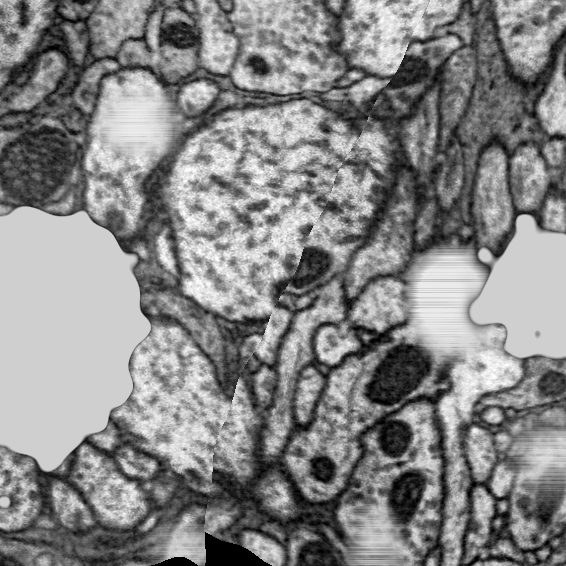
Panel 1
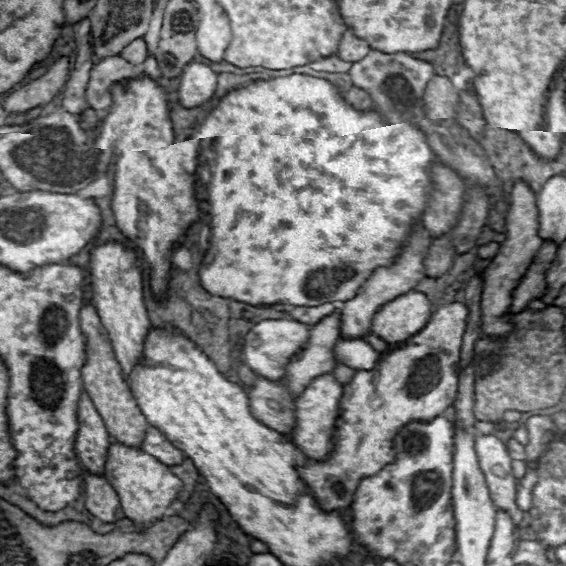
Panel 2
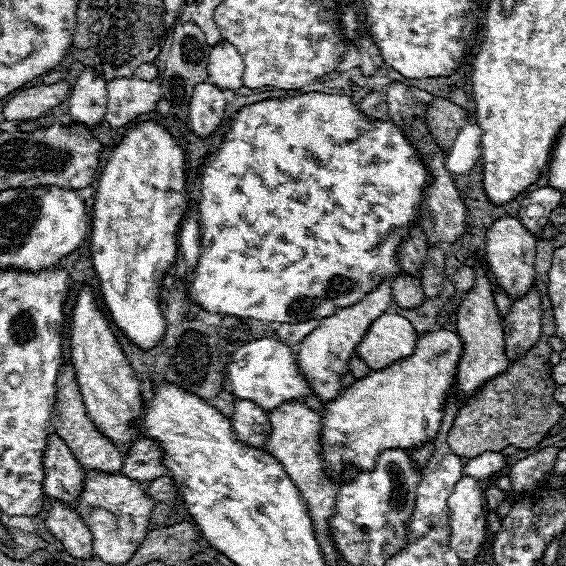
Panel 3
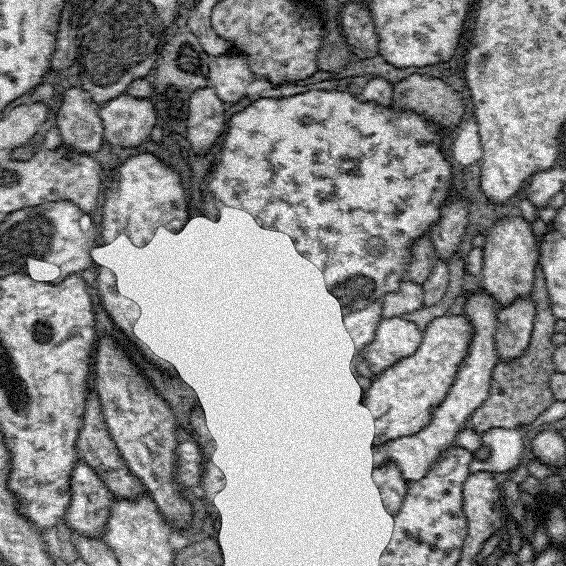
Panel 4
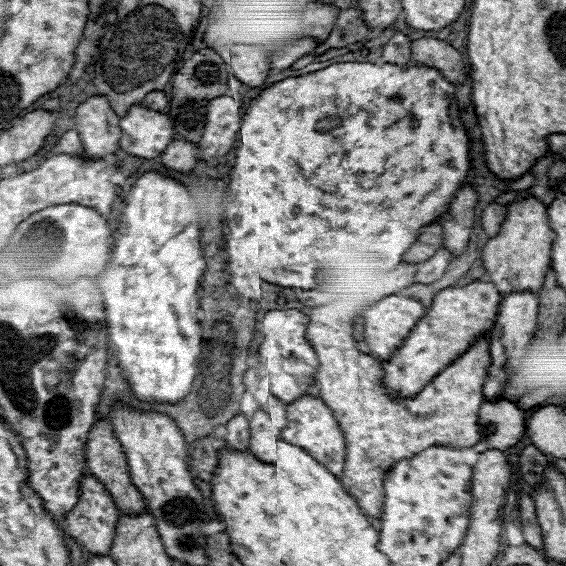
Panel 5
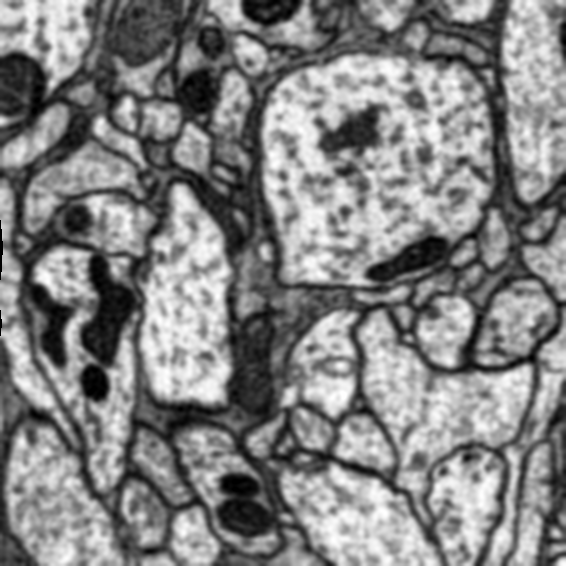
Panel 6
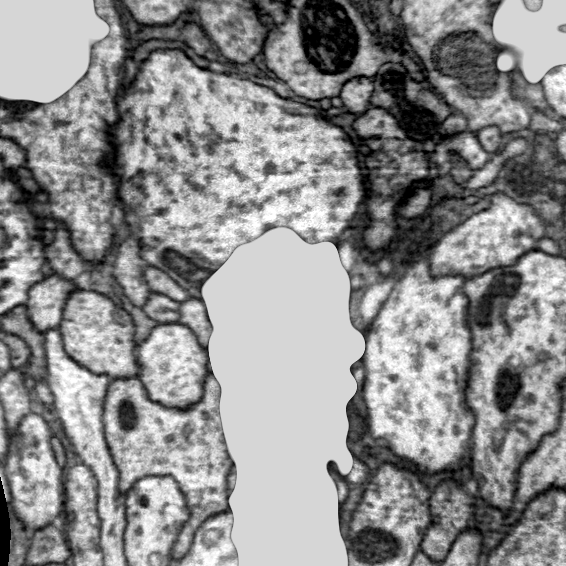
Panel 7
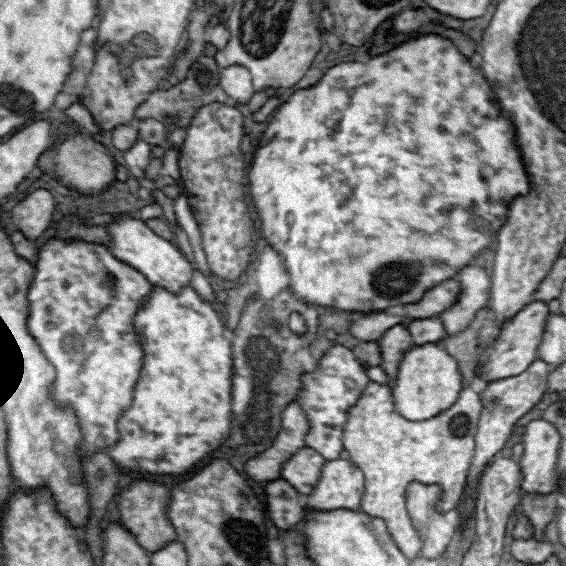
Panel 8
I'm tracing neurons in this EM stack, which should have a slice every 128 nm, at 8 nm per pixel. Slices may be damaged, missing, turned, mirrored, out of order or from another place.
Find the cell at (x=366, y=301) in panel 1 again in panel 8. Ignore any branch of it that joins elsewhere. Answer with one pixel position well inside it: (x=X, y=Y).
(x=429, y=387)

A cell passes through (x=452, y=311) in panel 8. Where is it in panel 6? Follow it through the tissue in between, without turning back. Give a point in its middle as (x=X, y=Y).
(x=494, y=239)

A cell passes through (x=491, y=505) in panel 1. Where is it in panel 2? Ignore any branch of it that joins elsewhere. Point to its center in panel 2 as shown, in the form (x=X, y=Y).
(x=504, y=539)

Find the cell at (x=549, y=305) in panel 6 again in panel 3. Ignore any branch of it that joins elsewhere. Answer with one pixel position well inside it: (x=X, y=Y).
(x=402, y=408)

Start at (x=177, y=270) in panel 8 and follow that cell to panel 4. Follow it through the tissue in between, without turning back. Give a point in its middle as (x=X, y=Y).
(x=51, y=241)

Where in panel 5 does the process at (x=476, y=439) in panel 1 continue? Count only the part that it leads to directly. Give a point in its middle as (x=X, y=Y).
(x=491, y=479)

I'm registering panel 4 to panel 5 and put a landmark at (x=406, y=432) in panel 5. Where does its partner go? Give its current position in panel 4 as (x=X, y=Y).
(x=404, y=461)

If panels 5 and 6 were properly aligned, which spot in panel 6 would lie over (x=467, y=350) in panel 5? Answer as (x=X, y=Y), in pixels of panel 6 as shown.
(x=520, y=343)

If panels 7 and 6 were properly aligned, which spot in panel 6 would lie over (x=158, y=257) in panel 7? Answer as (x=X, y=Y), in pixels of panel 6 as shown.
(x=468, y=235)

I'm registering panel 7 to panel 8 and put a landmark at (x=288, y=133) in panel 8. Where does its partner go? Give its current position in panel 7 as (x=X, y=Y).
(x=305, y=143)

